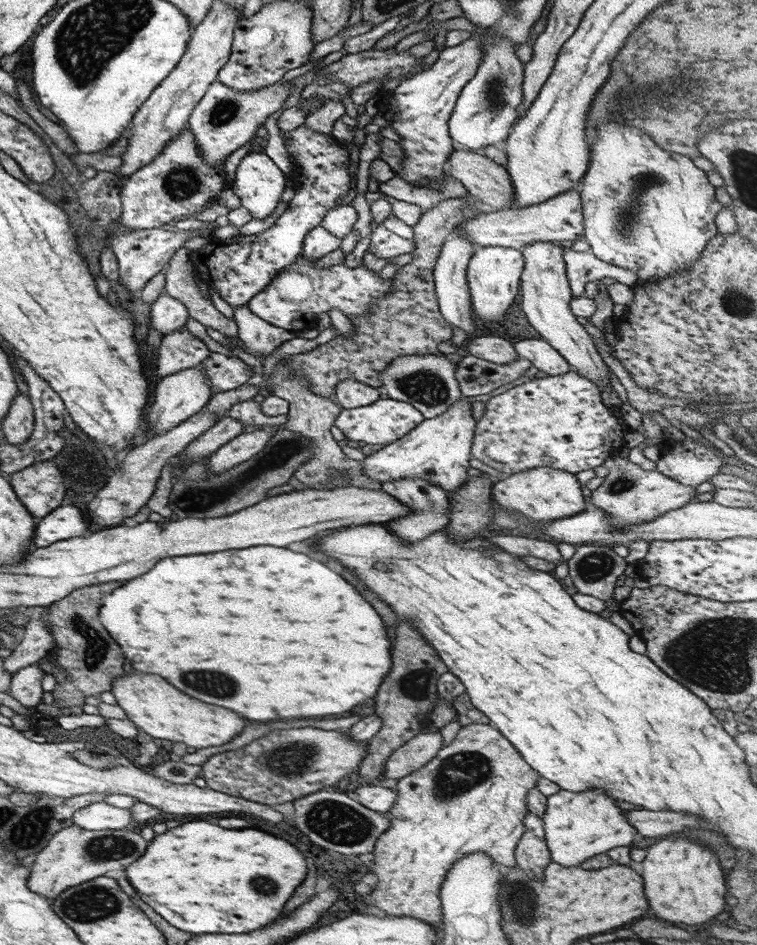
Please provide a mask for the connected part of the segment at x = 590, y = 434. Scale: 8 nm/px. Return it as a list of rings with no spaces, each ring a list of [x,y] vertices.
[[[565,372],[565,374],[561,374],[561,376],[546,376],[545,378],[537,378],[531,381],[526,381],[506,390],[505,392],[501,394],[497,394],[495,396],[489,397],[489,399],[484,402],[485,407],[484,407],[483,414],[479,418],[479,420],[476,422],[476,425],[475,425],[475,430],[472,436],[472,445],[470,448],[470,456],[472,458],[475,458],[475,460],[480,460],[481,462],[483,462],[483,464],[487,464],[487,466],[491,466],[491,468],[494,468],[495,470],[497,470],[497,472],[501,472],[507,475],[513,474],[516,471],[524,471],[525,469],[539,468],[544,466],[548,466],[554,469],[564,470],[565,472],[568,472],[574,475],[577,472],[581,472],[581,470],[589,470],[589,468],[591,469],[595,468],[595,466],[601,465],[602,461],[604,461],[607,457],[613,456],[613,452],[624,445],[623,436],[625,436],[625,433],[628,431],[628,428],[626,427],[626,425],[624,424],[622,420],[621,414],[616,414],[616,415],[620,415],[620,417],[616,417],[615,412],[612,413],[607,406],[603,405],[603,403],[601,402],[601,397],[599,395],[600,393],[597,390],[597,387],[591,381],[587,380],[587,378],[581,378],[581,376],[579,374],[576,374],[575,372]]]

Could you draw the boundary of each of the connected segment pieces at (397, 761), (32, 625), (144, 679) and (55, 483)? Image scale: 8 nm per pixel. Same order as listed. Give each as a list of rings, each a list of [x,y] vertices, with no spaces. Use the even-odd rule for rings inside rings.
[[[429,732],[429,734],[417,734],[402,746],[393,751],[385,761],[383,775],[373,785],[379,785],[384,779],[398,781],[415,770],[427,764],[442,748],[440,732]]]
[[[43,607],[30,608],[30,617],[26,622],[23,639],[11,651],[11,654],[2,659],[3,671],[12,675],[18,668],[36,663],[39,658],[46,656],[54,648],[54,640],[50,635],[50,628],[44,623]]]
[[[123,673],[112,680],[110,692],[117,706],[137,730],[143,731],[153,739],[167,740],[173,744],[180,742],[187,747],[201,750],[223,746],[245,728],[245,720],[241,720],[235,712],[197,702],[181,694],[177,688],[173,688],[155,674]]]
[[[51,459],[36,462],[11,473],[9,482],[19,503],[37,520],[61,505],[66,488]]]

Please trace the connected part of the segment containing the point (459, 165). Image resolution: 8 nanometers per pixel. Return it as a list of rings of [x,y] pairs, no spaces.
[[[455,147],[450,152],[446,162],[446,169],[451,177],[459,180],[466,189],[467,195],[478,200],[484,209],[509,209],[514,201],[514,192],[507,171],[496,165],[481,152],[463,150]]]

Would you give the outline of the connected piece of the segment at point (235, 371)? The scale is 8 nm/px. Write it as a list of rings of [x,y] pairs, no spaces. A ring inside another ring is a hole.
[[[210,352],[199,366],[205,373],[212,394],[241,386],[252,376],[252,369],[237,356],[228,357]]]

